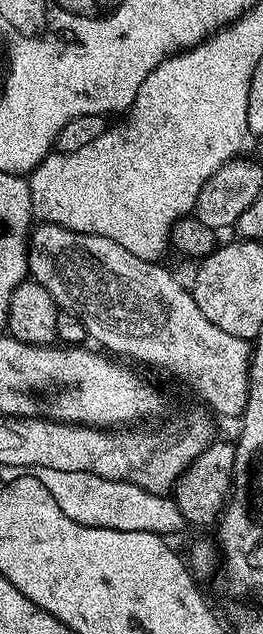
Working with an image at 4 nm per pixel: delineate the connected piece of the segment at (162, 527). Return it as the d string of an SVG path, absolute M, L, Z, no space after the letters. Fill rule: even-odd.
M46 468L40 469L39 479L47 490L51 490L51 498L59 502L59 510L63 510L71 522L79 522L83 526L107 530L143 530L166 538L186 527L183 514L179 514L179 506L173 499L168 495L151 494L143 490L143 486L135 486L131 482L101 478L99 474L90 472Z

